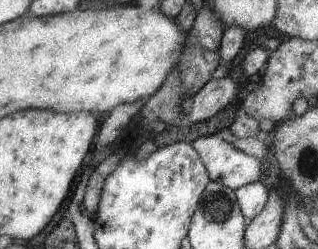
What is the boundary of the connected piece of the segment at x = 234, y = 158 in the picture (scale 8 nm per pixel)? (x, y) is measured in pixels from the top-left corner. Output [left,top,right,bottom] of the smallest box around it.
[192,135,262,190]

